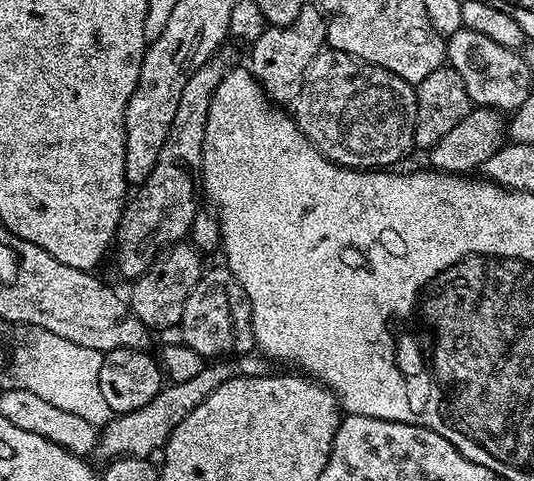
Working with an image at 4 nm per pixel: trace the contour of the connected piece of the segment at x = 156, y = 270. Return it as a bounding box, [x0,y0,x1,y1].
[129,241,204,333]

